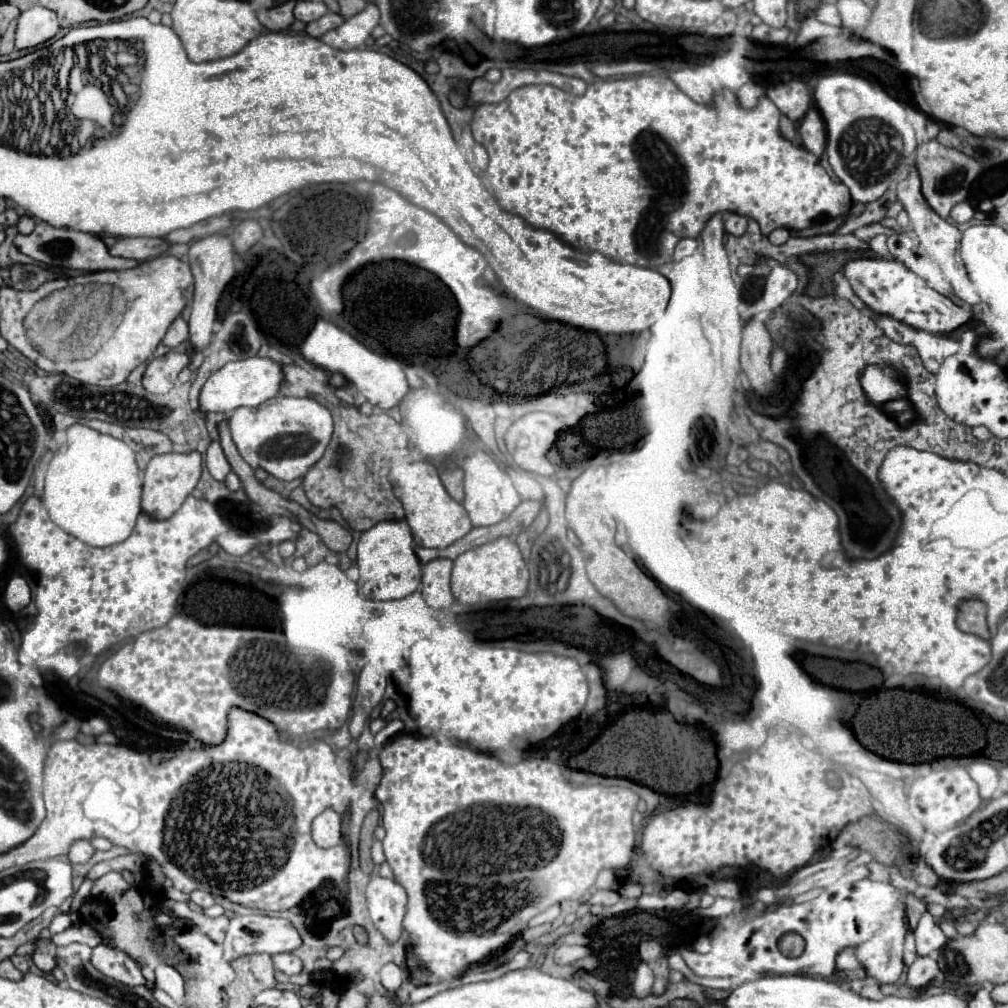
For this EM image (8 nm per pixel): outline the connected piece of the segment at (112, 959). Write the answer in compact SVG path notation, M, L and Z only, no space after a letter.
M99 944L93 948L91 964L105 976L121 982L121 984L145 984L145 976L141 974L139 964L129 958L125 952L111 948L107 944Z

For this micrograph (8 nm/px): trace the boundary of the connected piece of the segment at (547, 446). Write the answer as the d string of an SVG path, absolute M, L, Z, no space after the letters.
M533 412L533 414L527 414L523 418L519 418L517 422L513 422L513 426L507 430L505 434L505 444L507 444L507 450L513 458L513 462L525 470L525 472L531 472L531 474L539 474L539 476L551 476L555 472L555 466L547 460L547 452L555 446L557 438L561 432L569 430L571 426L567 426L559 416L555 414L547 414L547 412Z

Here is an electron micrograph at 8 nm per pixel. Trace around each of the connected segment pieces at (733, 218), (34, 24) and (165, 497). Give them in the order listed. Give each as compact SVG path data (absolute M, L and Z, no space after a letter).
M725 214L725 230L733 236L741 236L747 230L747 218L741 214Z
M33 6L19 16L17 34L15 34L15 48L27 50L27 48L35 48L39 44L45 44L47 40L55 38L59 34L59 30L61 28L57 24L55 12L51 12L43 6Z
M159 454L153 456L145 468L145 480L143 480L143 500L141 510L155 518L155 520L167 520L171 518L183 504L183 500L191 494L197 480L201 476L201 454Z

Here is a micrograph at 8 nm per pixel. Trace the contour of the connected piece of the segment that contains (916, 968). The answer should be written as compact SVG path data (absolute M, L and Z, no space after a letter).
M919 956L911 966L909 966L909 974L907 974L907 982L913 988L925 988L927 984L931 984L935 980L935 976L939 974L939 966L937 960L933 960L931 956Z

